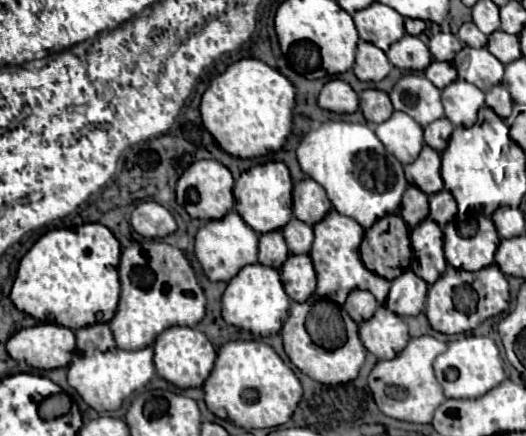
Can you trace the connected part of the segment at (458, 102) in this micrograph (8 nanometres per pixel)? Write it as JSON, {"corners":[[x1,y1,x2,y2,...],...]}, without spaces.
{"corners":[[456,79,442,89,442,105,452,125,470,127,478,117,478,109,484,105,484,93,476,85]]}

